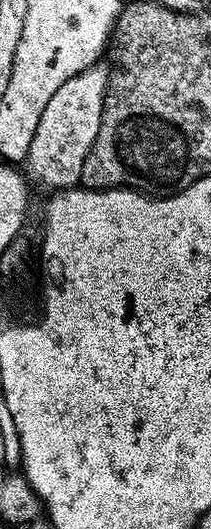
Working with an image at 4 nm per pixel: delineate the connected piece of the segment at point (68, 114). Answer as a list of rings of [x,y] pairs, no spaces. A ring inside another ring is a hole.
[[[86,68],[81,74],[69,78],[69,82],[61,82],[57,94],[49,98],[45,111],[41,113],[41,122],[37,122],[33,142],[29,142],[25,157],[26,175],[31,175],[37,183],[44,184],[47,188],[55,188],[51,190],[73,188],[81,181],[85,158],[97,138],[97,130],[101,130],[103,99],[107,93],[109,75],[102,68]]]

